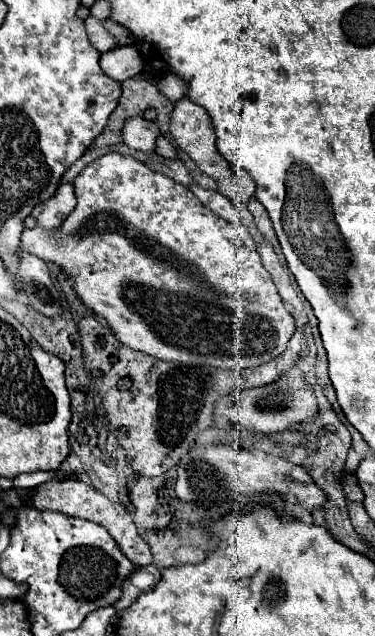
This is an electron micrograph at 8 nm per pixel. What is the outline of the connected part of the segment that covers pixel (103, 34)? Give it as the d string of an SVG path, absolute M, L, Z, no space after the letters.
M87 17L85 27L87 27L87 33L89 33L89 41L95 45L95 49L99 53L105 53L105 51L117 47L117 39L103 27L103 23L99 19Z

